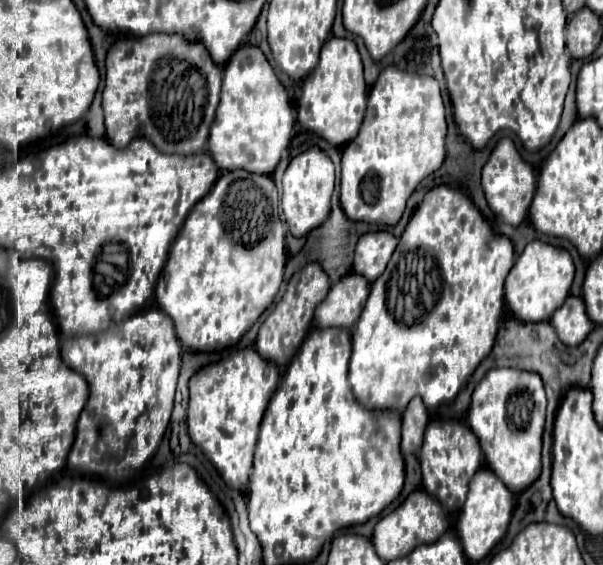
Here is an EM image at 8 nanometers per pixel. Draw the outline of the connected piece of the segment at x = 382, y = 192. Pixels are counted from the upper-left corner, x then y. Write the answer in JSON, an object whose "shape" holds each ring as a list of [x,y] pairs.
{"shape":[[[388,66],[380,72],[376,84],[370,88],[368,110],[358,136],[344,146],[342,152],[342,184],[340,204],[344,214],[354,222],[388,224],[396,226],[404,214],[406,202],[418,184],[434,174],[446,158],[446,116],[440,96],[440,86],[432,76],[418,76],[396,66]]]}

